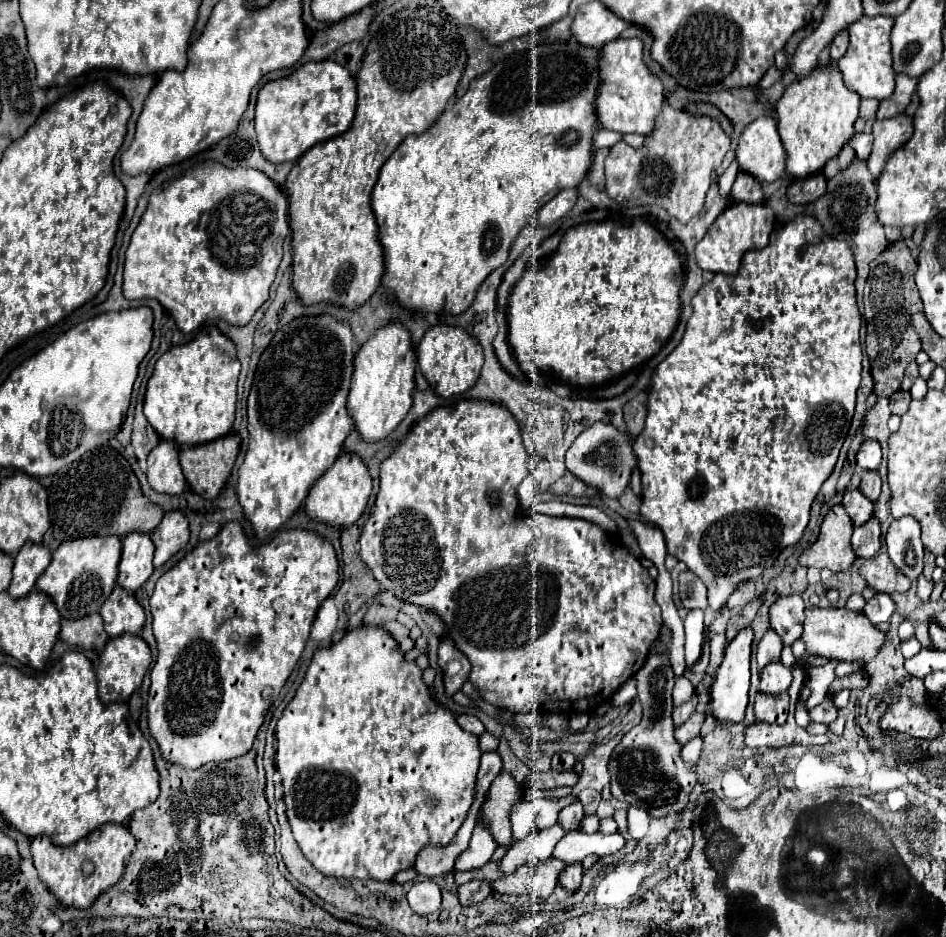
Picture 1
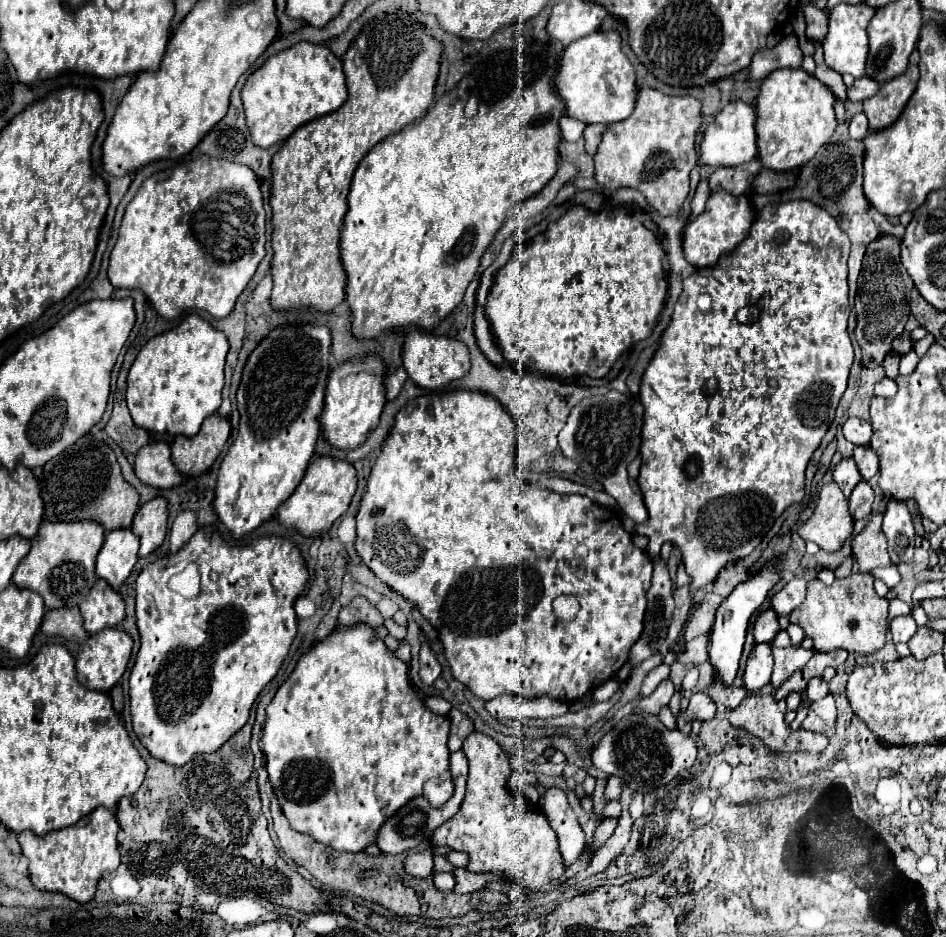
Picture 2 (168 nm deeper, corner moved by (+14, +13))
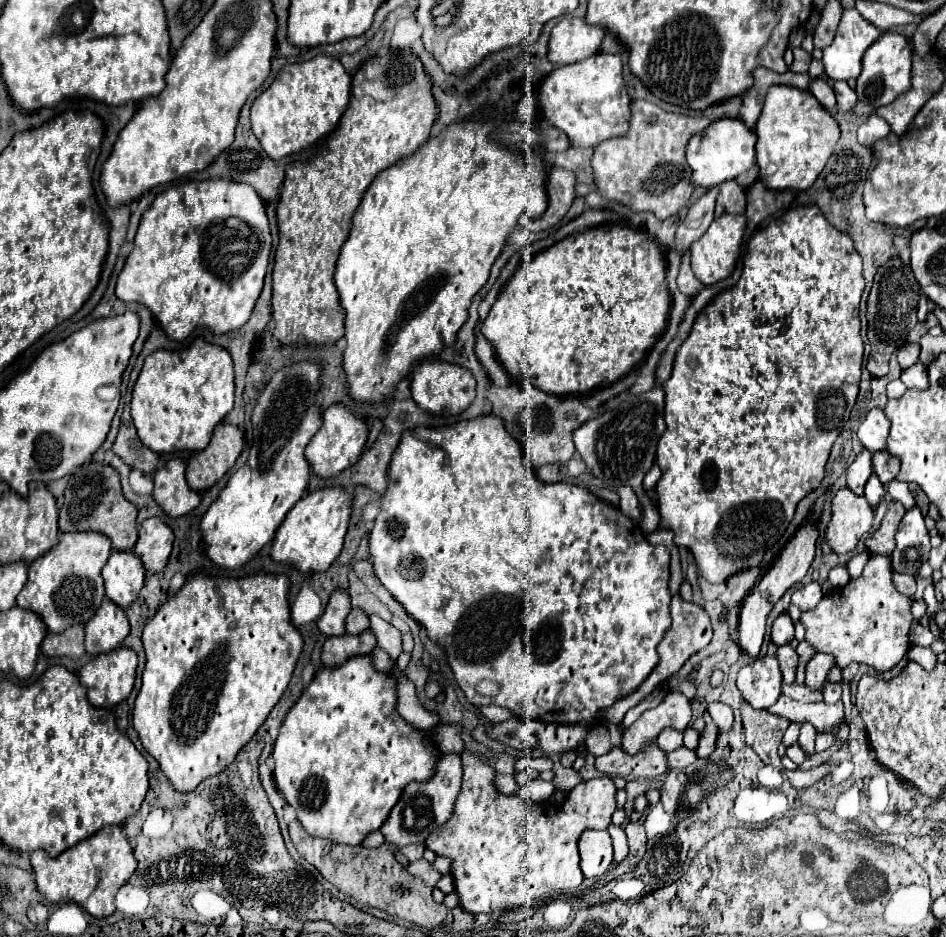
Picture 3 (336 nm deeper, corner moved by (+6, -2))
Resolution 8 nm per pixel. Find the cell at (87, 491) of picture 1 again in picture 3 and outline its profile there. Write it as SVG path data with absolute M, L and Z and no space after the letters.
M84 463L68 481L64 491L64 503L60 507L60 531L96 531L112 541L114 551L128 551L138 539L136 527L138 509L132 505L120 487L120 473L108 463Z

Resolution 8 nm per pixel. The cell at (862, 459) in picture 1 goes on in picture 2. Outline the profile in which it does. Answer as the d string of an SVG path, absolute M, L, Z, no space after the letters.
M852 416L852 418L848 418L846 422L844 422L844 436L852 442L852 444L868 444L868 440L872 438L872 426L870 426L870 422L866 422L866 420L862 420L862 418L856 418L856 416Z

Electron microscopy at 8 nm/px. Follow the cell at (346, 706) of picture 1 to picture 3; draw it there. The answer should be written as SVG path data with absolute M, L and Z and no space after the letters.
M356 655L356 657L350 657L348 661L344 661L342 665L338 667L324 667L316 677L314 681L308 685L308 691L304 691L300 695L300 699L296 701L296 705L286 713L284 717L284 723L280 727L280 733L278 733L278 739L274 743L274 749L272 749L272 757L276 761L276 767L274 767L274 781L276 781L276 787L284 793L286 797L286 803L292 805L296 809L296 819L302 823L302 827L312 835L312 837L320 837L320 839L330 839L332 843L340 843L340 845L350 845L350 847L356 847L360 845L368 833L372 831L378 831L384 821L388 819L390 811L394 809L394 805L400 801L402 797L402 791L404 787L410 783L410 781L430 781L434 777L434 771L436 771L436 763L440 761L440 751L438 747L428 739L428 735L416 727L412 727L410 723L406 723L398 711L396 711L396 703L398 703L398 695L396 695L396 679L392 675L386 675L386 673L380 673L374 669L374 663L372 663L372 657L370 655Z

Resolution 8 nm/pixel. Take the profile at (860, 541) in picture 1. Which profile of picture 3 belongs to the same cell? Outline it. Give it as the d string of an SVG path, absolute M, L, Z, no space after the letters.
M872 473L872 477L870 477L868 483L866 483L866 491L864 491L864 497L866 497L868 505L870 505L872 509L876 509L876 507L880 505L880 501L884 499L884 495L886 495L884 485L880 485L878 479L876 479L876 475Z

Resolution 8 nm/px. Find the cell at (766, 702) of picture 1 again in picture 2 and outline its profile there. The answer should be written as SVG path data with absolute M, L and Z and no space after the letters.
M774 646L774 656L778 656L778 666L774 668L772 674L772 686L778 688L780 684L784 684L798 668L802 668L810 658L812 658L812 650L804 650L798 646L788 646L788 648L776 648Z

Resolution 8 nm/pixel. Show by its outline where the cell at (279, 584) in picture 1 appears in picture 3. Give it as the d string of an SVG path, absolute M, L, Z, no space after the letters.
M264 571L254 573L252 577L210 577L208 573L196 573L190 575L190 579L182 585L180 591L168 593L168 599L158 607L156 615L146 621L144 633L142 633L142 643L146 649L146 667L142 673L142 687L134 703L134 715L132 715L132 725L144 745L144 749L158 761L162 773L168 777L168 781L174 785L176 791L188 793L196 789L200 781L206 777L222 773L236 757L236 753L256 735L258 727L264 723L272 707L278 703L282 697L284 689L288 687L288 681L292 677L292 671L300 659L304 639L300 631L292 625L290 619L290 603L288 603L288 591L290 591L290 577L288 575L270 575Z

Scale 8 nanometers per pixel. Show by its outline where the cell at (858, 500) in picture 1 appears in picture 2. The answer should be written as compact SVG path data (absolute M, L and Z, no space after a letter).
M844 458L836 468L834 468L834 482L840 486L844 496L850 496L854 486L862 480L856 462L852 458Z

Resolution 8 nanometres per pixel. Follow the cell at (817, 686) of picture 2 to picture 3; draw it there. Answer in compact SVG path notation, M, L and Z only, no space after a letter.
M828 683L826 687L824 687L824 703L838 703L840 701L840 693L842 693L842 687L840 687L840 683Z

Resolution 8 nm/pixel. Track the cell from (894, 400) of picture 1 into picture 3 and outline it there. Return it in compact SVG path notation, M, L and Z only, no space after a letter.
M918 343L904 345L904 347L898 351L898 363L900 363L900 369L908 369L910 365L914 365L914 363L918 361L918 355L920 355L920 345L918 345Z

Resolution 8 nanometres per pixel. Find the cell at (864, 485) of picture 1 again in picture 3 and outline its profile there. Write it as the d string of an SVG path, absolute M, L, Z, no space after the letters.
M880 451L880 453L872 455L872 467L874 467L874 473L878 475L880 483L886 485L892 479L896 479L898 469L900 469L900 461L892 459L892 455L888 455L888 451Z

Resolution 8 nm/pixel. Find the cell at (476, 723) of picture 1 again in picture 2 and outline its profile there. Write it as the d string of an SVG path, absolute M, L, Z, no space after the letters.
M428 696L428 698L424 698L424 706L430 710L430 712L434 712L434 714L448 714L450 712L450 702L448 700L444 700L444 698L440 698L440 696Z

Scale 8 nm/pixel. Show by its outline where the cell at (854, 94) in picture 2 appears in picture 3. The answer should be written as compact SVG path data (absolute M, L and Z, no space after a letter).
M836 81L834 93L836 93L836 101L838 101L840 111L850 111L852 107L858 105L858 95L848 87L846 81Z

